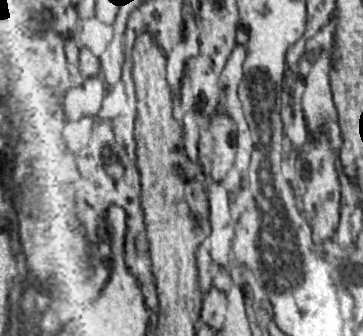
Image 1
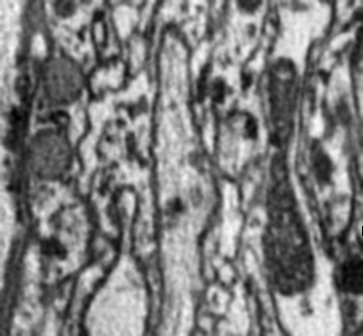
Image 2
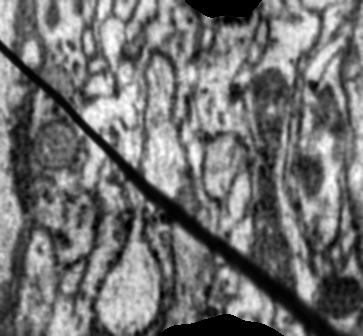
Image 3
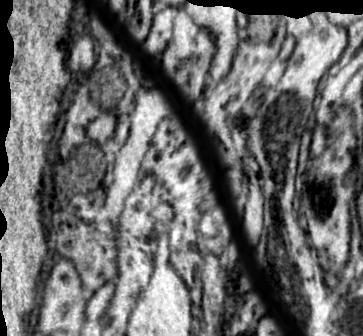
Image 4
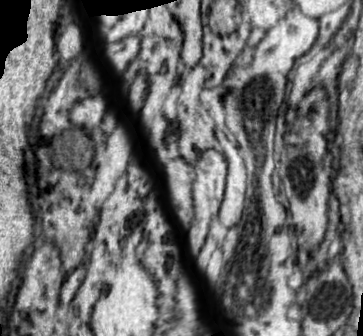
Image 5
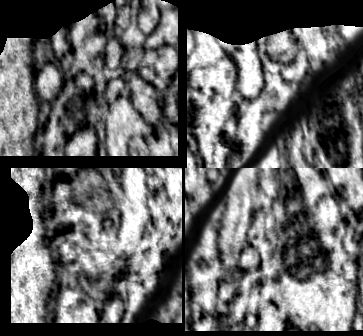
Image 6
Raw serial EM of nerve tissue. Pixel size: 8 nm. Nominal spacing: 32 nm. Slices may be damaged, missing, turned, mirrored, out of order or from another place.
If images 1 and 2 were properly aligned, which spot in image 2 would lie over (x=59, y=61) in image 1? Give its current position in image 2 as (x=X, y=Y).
(x=86, y=41)

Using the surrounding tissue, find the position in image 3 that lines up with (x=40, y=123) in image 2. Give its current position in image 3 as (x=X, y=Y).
(x=46, y=115)

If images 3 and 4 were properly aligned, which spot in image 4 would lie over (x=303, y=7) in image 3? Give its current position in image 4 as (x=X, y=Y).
(x=331, y=23)

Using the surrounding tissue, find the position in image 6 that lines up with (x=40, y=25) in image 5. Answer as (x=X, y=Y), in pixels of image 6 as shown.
(x=15, y=68)

